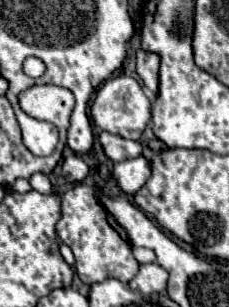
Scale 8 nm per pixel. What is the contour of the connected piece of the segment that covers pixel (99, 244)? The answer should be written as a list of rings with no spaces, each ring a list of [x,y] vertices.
[[[81,183],[65,191],[61,201],[61,211],[63,215],[57,223],[57,235],[65,245],[71,247],[77,259],[75,271],[85,285],[101,283],[105,277],[129,283],[135,277],[135,273],[139,271],[139,261],[131,253],[129,237],[125,229],[115,221],[115,217],[111,217],[111,213],[99,203],[93,187]]]

